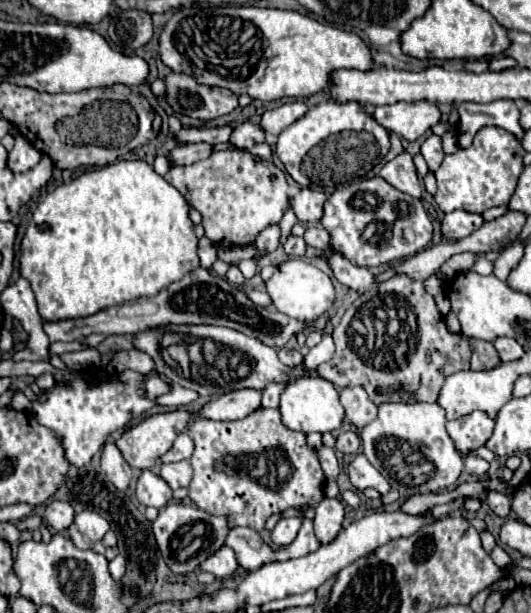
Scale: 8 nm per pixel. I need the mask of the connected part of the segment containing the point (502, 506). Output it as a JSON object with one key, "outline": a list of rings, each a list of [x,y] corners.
{"outline":[[[490,492],[486,496],[486,504],[490,506],[490,510],[502,518],[510,516],[510,498],[500,494],[500,492]]]}

